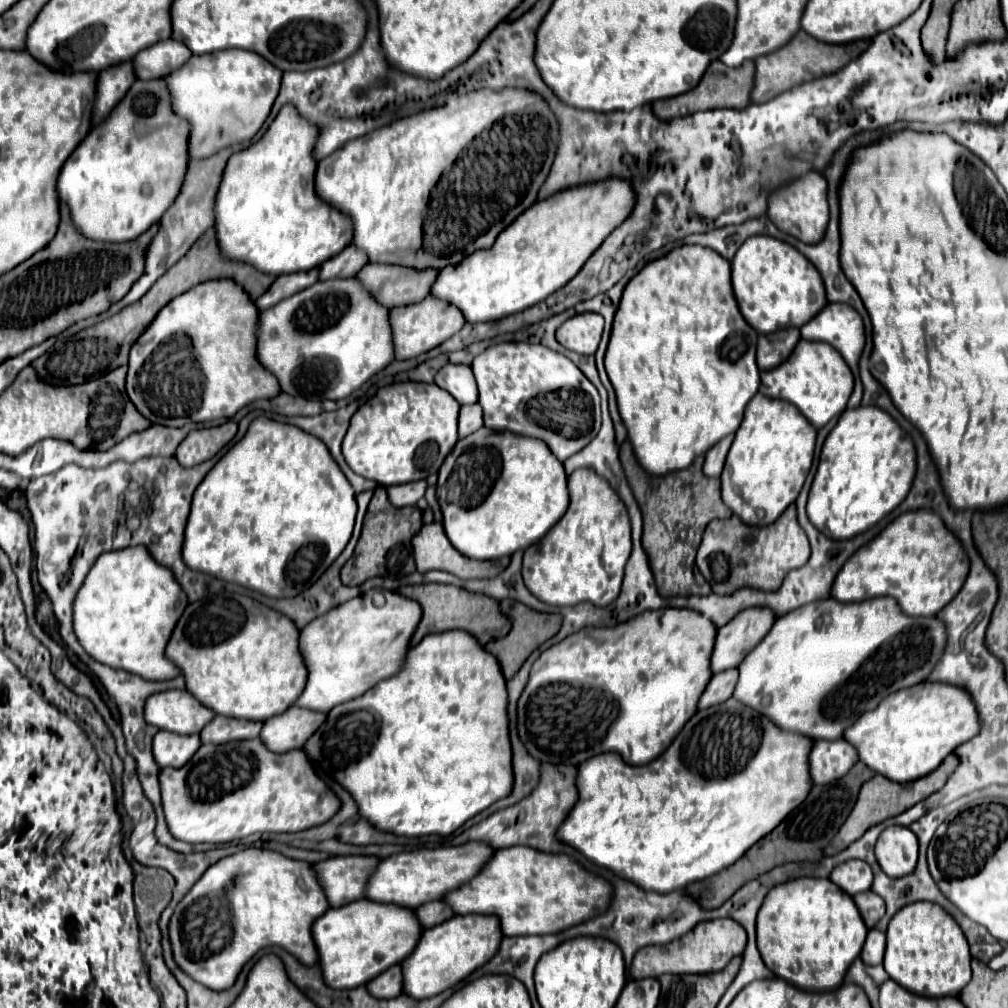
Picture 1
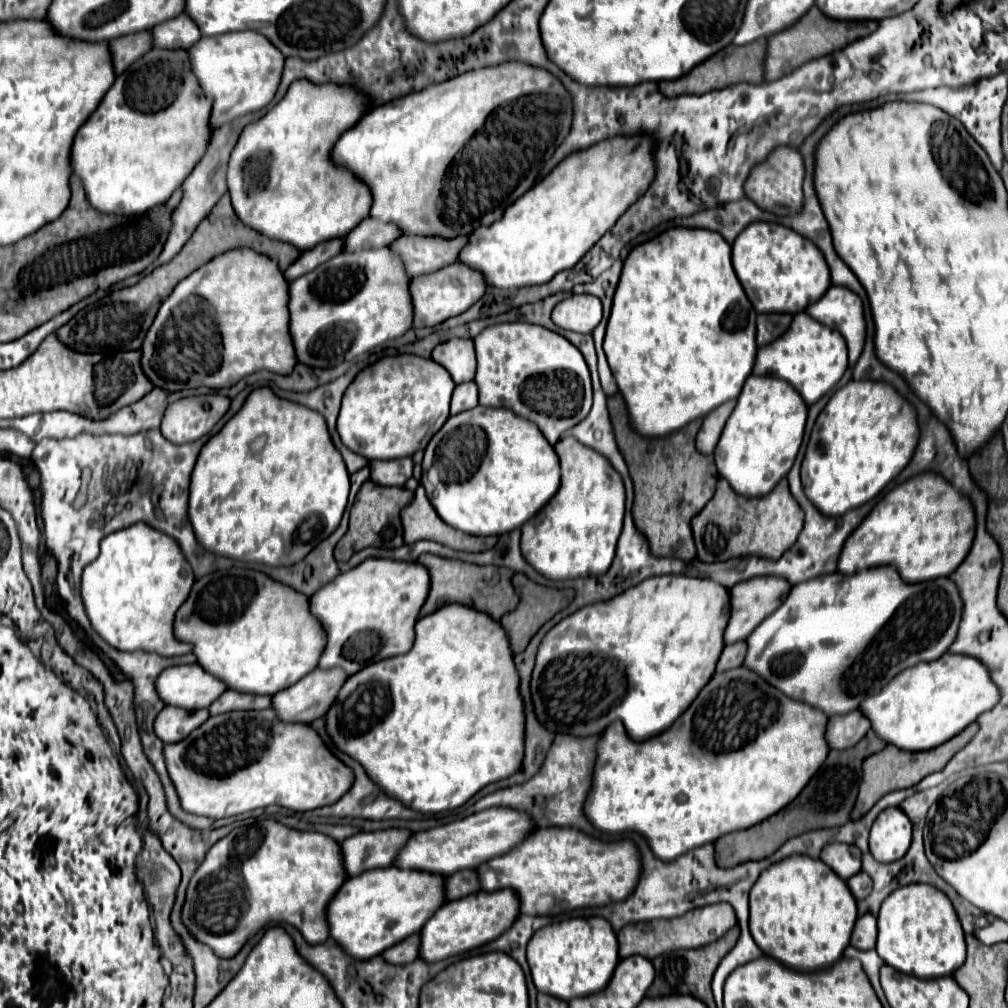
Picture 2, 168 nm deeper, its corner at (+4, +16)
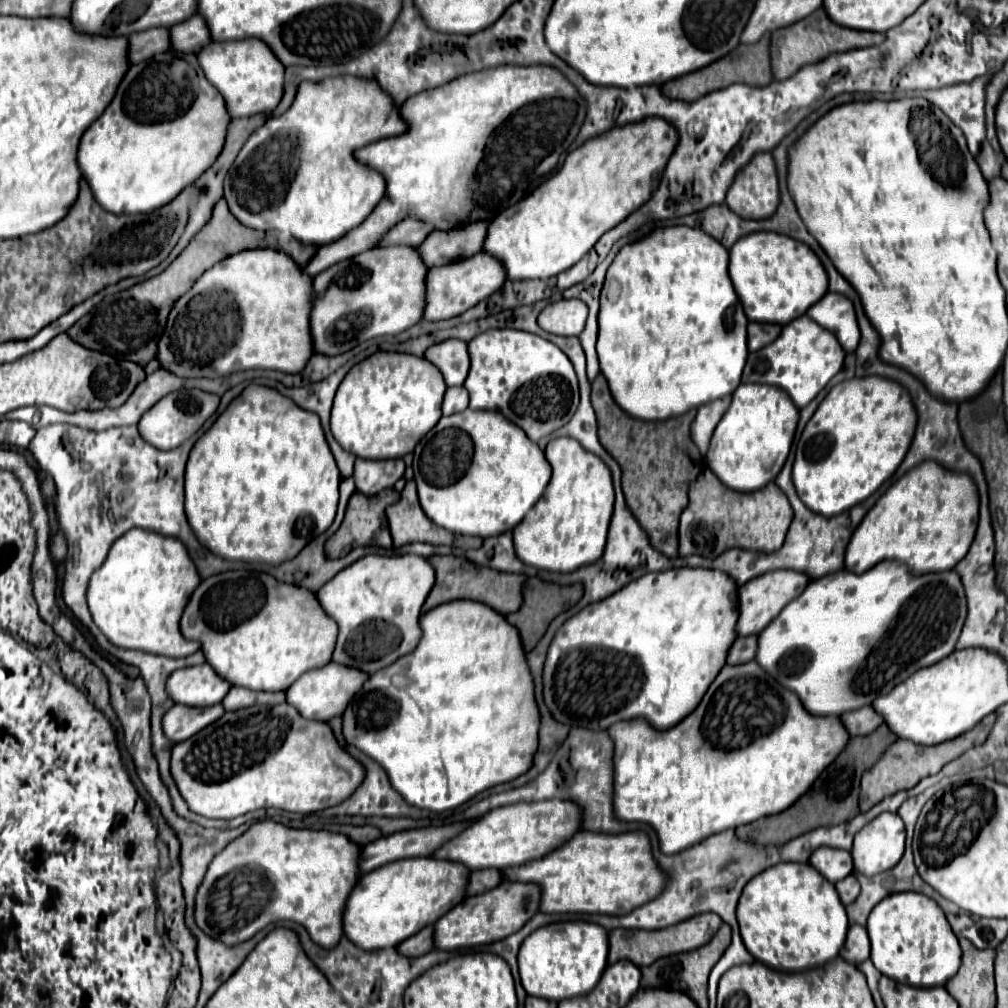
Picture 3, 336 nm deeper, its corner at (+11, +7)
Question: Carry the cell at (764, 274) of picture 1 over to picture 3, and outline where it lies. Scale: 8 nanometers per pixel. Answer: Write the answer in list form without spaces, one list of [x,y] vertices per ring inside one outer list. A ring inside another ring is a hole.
[[[767,231],[751,233],[741,237],[729,253],[729,275],[749,321],[787,325],[805,315],[827,293],[827,273],[819,257],[807,245],[787,235]]]

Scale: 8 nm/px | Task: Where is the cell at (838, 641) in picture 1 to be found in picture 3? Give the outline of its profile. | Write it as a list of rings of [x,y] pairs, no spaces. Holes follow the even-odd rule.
[[[883,561],[883,565],[875,565],[875,569],[861,575],[841,569],[839,573],[819,577],[819,581],[811,581],[807,589],[761,631],[755,659],[773,679],[795,691],[809,713],[841,715],[871,705],[917,669],[947,657],[955,649],[965,617],[967,597],[953,569],[927,573],[923,577],[911,577],[911,573],[907,573],[903,565],[895,565],[895,561]]]

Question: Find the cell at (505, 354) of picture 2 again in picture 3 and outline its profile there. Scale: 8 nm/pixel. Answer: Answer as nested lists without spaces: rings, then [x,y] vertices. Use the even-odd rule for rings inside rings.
[[[487,329],[479,333],[475,339],[471,339],[469,355],[471,355],[471,369],[465,379],[465,389],[469,391],[471,409],[501,411],[511,423],[519,425],[533,443],[553,433],[555,429],[563,427],[573,417],[579,405],[577,375],[573,371],[569,357],[547,339],[517,329]]]

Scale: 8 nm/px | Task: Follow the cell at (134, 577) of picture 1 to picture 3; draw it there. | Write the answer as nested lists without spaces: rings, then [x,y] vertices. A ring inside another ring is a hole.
[[[131,529],[113,543],[103,567],[93,573],[87,603],[97,627],[113,645],[165,657],[187,657],[201,645],[181,635],[179,617],[199,581],[197,567],[179,539]]]

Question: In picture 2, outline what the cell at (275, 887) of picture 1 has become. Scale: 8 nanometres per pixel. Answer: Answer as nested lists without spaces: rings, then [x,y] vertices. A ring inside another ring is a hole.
[[[258,820],[256,824],[234,828],[226,838],[218,840],[208,850],[208,854],[204,856],[202,864],[198,866],[198,870],[194,872],[188,884],[180,918],[182,918],[182,924],[198,942],[210,946],[214,954],[222,958],[234,958],[240,952],[240,948],[262,926],[270,922],[292,924],[302,932],[302,936],[306,936],[308,944],[320,944],[322,940],[328,938],[328,924],[324,916],[326,906],[336,894],[336,890],[344,884],[344,880],[346,880],[346,872],[342,868],[338,842],[318,832],[298,832],[274,820]]]

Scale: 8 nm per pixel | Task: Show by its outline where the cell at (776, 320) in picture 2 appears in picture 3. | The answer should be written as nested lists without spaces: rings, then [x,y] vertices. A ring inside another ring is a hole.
[[[749,323],[747,329],[747,345],[749,351],[759,351],[765,345],[769,345],[771,341],[775,341],[775,337],[779,337],[781,327],[773,325],[773,323]]]

